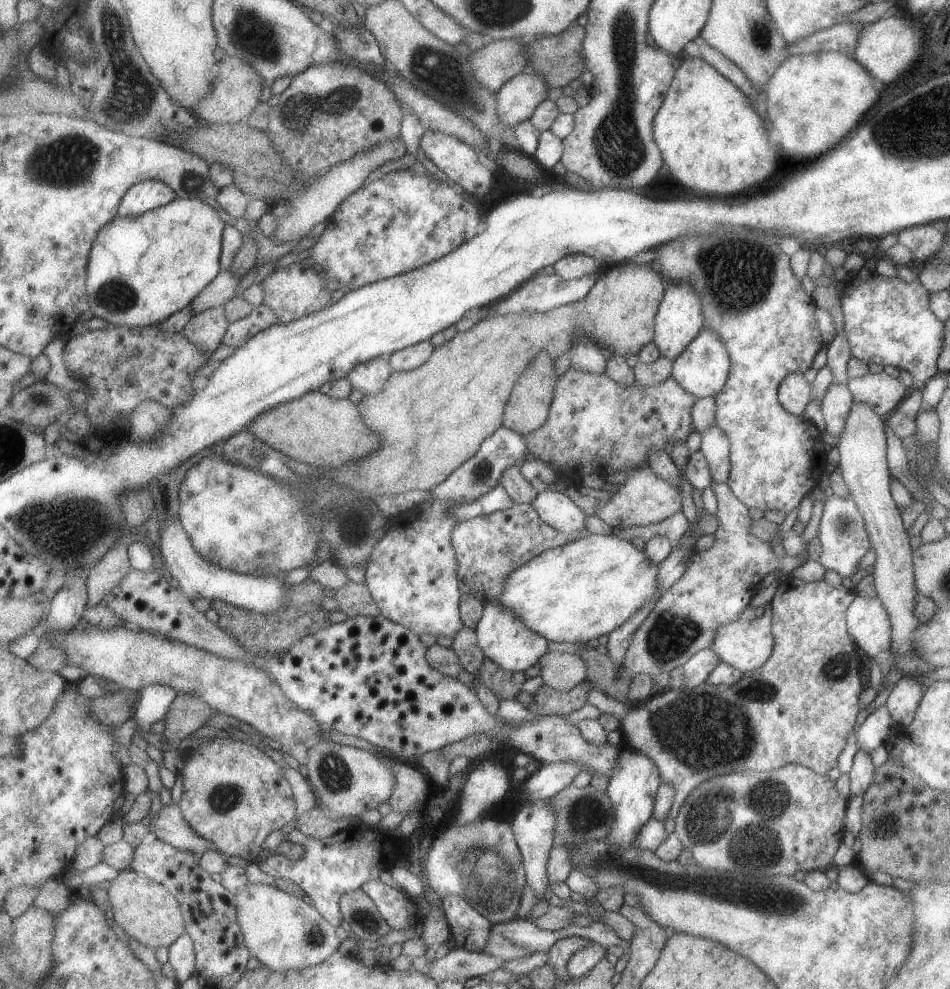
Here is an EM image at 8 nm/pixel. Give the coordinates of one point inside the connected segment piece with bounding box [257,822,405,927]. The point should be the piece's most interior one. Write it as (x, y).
(330, 867)

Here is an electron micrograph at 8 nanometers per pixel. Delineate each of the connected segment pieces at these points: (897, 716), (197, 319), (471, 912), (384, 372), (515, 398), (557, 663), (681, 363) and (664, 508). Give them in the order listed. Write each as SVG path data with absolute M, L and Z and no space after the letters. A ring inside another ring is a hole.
M899 679L885 703L893 724L901 724L901 726L909 724L913 720L915 709L922 696L921 685L909 679Z
M218 306L193 315L183 332L198 347L215 352L224 342L230 323L226 307Z
M449 895L442 899L443 909L446 912L448 923L452 930L452 938L457 947L466 948L468 951L484 955L482 952L488 941L490 928L493 924L487 920L470 902L457 895Z
M383 355L358 364L348 377L355 389L364 395L374 395L383 392L393 371L390 355Z
M541 351L532 358L532 361L526 364L526 368L523 369L511 389L510 398L505 403L505 409L502 414L502 426L516 431L520 435L538 429L545 422L547 413L550 410L555 381L555 369L551 358L549 358L549 353Z
M547 651L537 661L543 683L558 691L568 691L586 678L584 662L571 653Z
M705 327L684 346L681 354L672 360L670 375L683 390L699 399L705 396L714 397L723 388L729 369L730 358L726 346L711 329Z
M648 466L633 469L627 472L627 479L620 485L619 490L613 493L609 500L600 502L599 506L596 506L595 516L611 528L619 525L647 526L661 522L675 514L681 508L681 495L679 494L679 490L661 480Z

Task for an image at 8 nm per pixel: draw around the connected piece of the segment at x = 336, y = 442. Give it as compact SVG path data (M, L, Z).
M320 389L266 410L247 429L275 450L319 470L335 469L357 456L361 458L371 454L379 446L377 434L371 432L363 422L357 403L348 397L331 398Z

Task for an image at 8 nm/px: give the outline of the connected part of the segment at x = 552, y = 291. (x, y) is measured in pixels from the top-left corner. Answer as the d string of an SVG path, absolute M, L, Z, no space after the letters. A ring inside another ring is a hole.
M535 274L529 281L510 291L490 310L497 314L517 314L517 312L545 312L567 303L574 303L585 297L599 274L565 280L558 274Z

